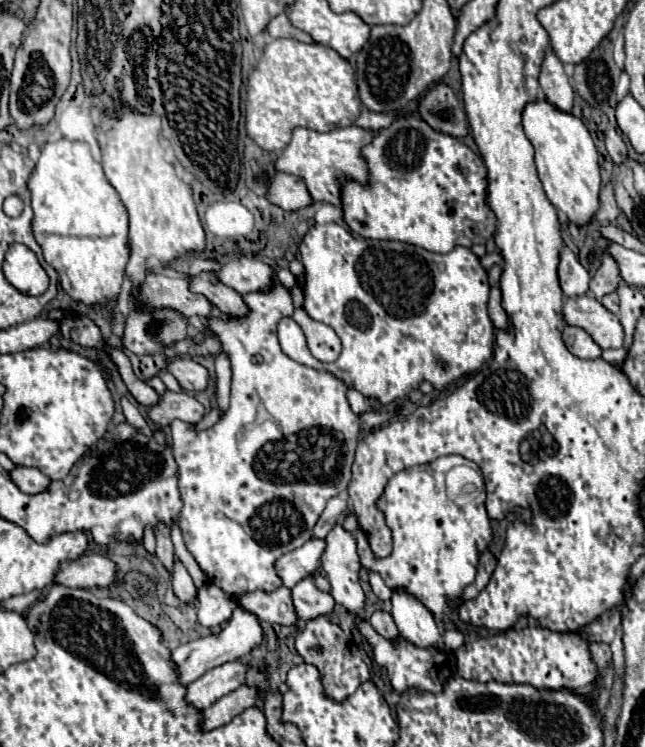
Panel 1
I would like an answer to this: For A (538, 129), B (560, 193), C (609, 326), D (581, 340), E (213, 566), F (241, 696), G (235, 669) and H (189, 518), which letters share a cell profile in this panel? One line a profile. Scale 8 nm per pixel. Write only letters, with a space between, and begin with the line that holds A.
A B
C
D
E H
F
G

